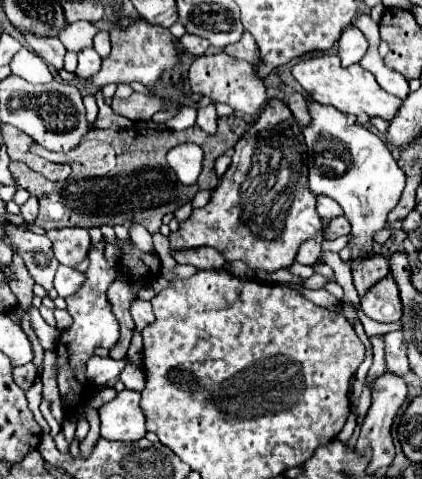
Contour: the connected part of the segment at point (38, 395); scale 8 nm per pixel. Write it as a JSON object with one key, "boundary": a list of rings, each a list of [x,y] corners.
{"boundary":[[[37,374],[35,383],[32,387],[26,391],[26,397],[28,400],[29,409],[32,411],[34,418],[38,422],[39,426],[42,427],[42,433],[47,434],[50,432],[50,427],[47,421],[44,419],[39,407],[42,402],[42,383],[41,374]]]}

